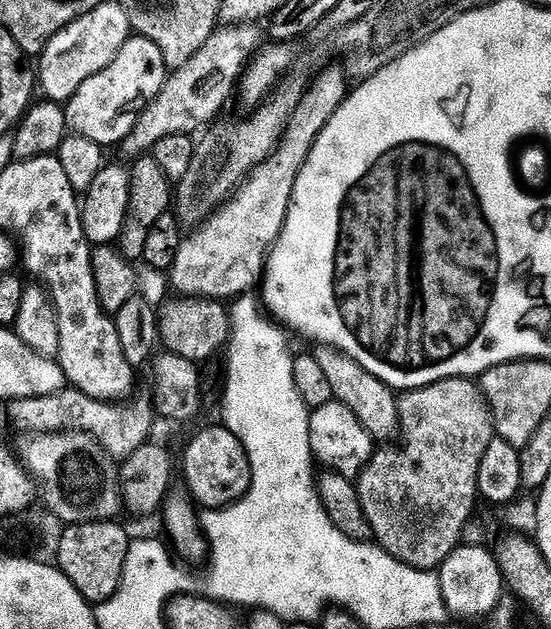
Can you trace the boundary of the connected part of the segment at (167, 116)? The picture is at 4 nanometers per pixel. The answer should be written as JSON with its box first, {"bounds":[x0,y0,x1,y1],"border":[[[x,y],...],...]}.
{"bounds":[122,23,262,158],"border":[[[255,23],[229,24],[217,27],[212,37],[206,42],[206,46],[202,46],[202,50],[198,50],[198,54],[194,54],[194,58],[190,58],[190,62],[186,62],[169,75],[168,81],[162,86],[162,90],[150,101],[148,107],[140,113],[134,130],[130,130],[130,134],[124,140],[122,151],[130,158],[141,157],[151,153],[155,144],[160,142],[162,138],[184,133],[196,134],[196,131],[203,124],[206,124],[205,126],[211,125],[217,119],[215,116],[227,106],[228,99],[231,96],[233,99],[240,83],[240,78],[244,75],[245,68],[251,64],[252,57],[262,47],[258,28]]]}

